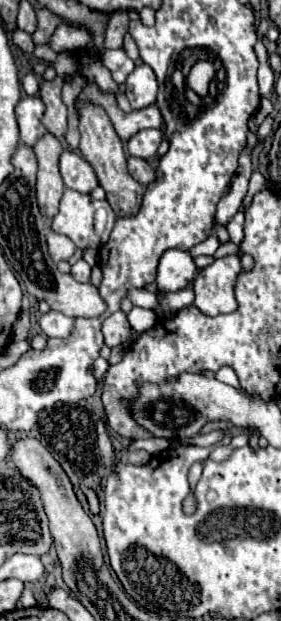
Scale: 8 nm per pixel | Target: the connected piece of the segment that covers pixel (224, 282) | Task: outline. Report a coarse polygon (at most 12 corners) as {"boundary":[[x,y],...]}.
{"boundary":[[235,254],[199,270],[193,306],[205,316],[237,308]]}

